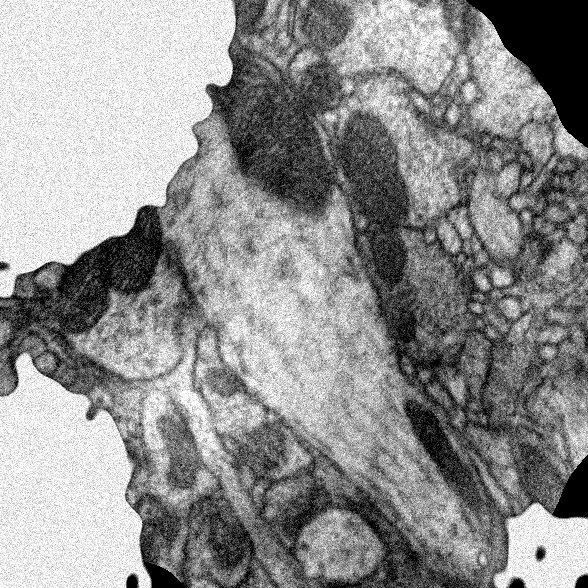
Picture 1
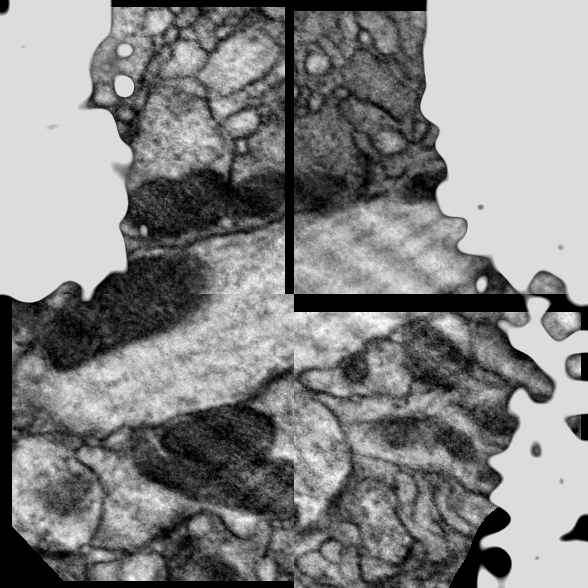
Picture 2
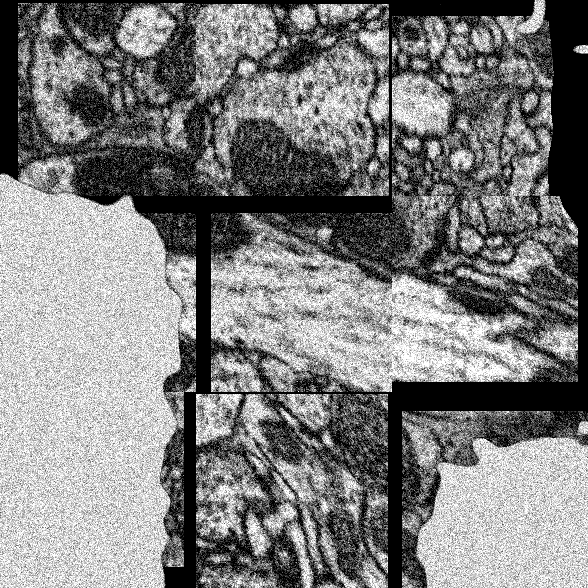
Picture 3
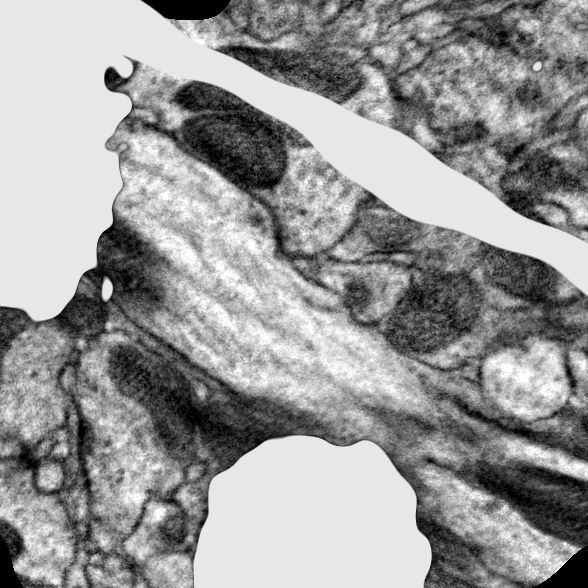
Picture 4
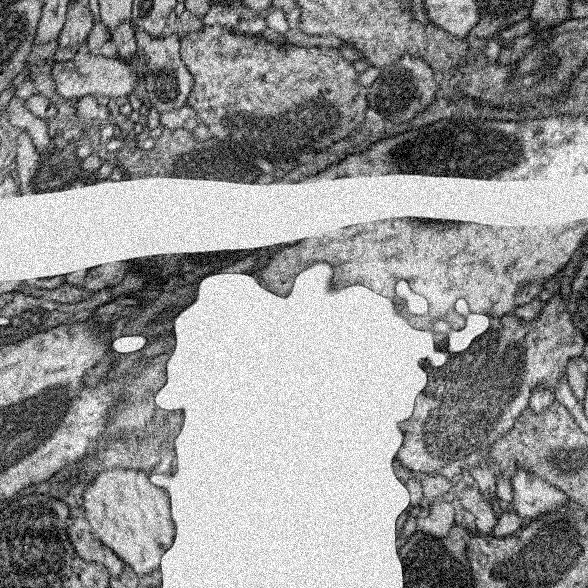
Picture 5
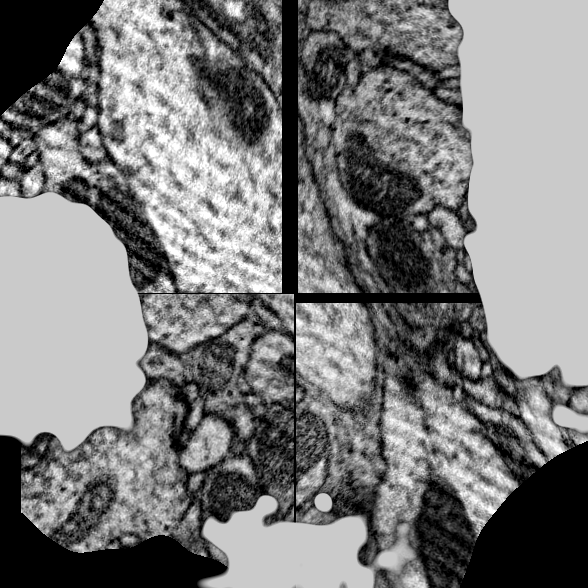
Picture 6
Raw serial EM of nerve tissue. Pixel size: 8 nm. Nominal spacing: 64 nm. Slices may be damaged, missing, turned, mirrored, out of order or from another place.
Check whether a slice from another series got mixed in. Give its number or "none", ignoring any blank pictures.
none

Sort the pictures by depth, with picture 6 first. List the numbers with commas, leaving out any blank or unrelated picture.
6, 5, 4, 3, 2, 1

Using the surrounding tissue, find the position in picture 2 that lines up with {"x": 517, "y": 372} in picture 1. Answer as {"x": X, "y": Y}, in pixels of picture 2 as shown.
{"x": 381, "y": 77}

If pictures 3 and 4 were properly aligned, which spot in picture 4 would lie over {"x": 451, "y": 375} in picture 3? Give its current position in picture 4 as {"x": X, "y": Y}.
{"x": 438, "y": 412}

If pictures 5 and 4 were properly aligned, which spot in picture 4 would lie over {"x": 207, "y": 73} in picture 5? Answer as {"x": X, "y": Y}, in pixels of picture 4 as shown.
{"x": 135, "y": 493}

